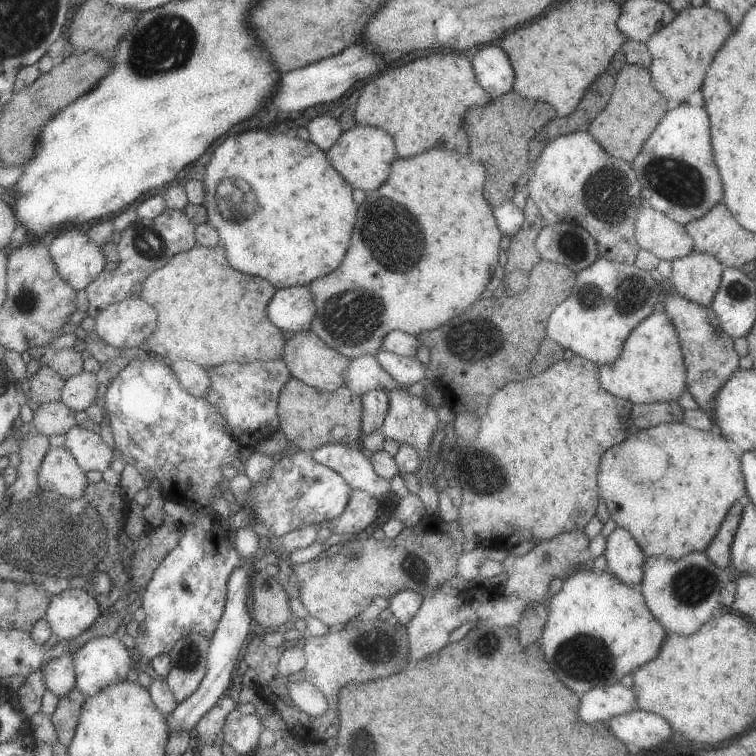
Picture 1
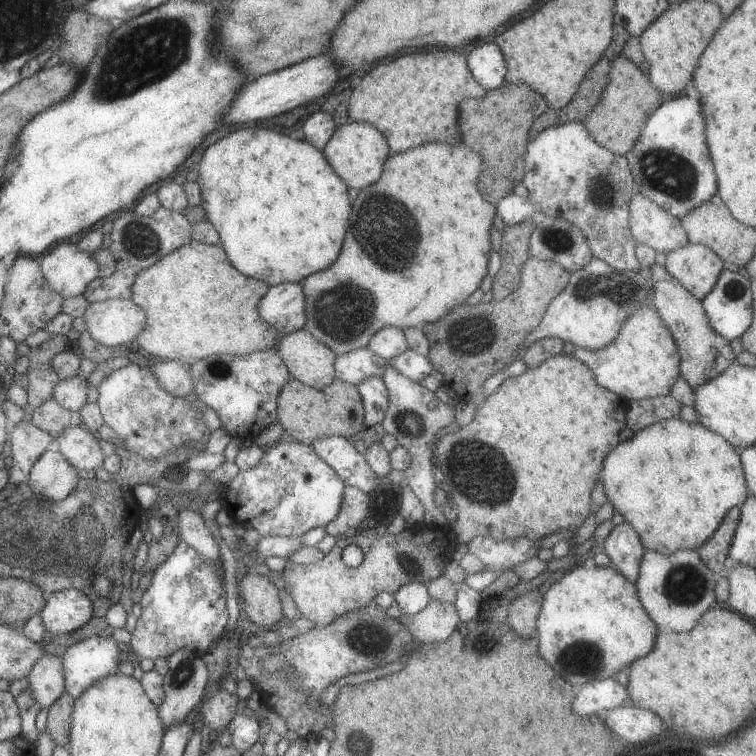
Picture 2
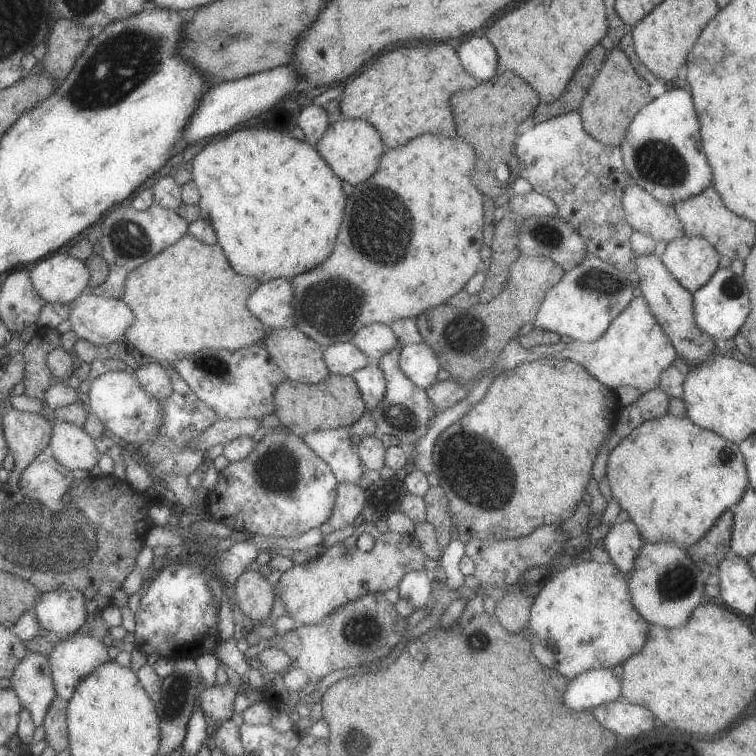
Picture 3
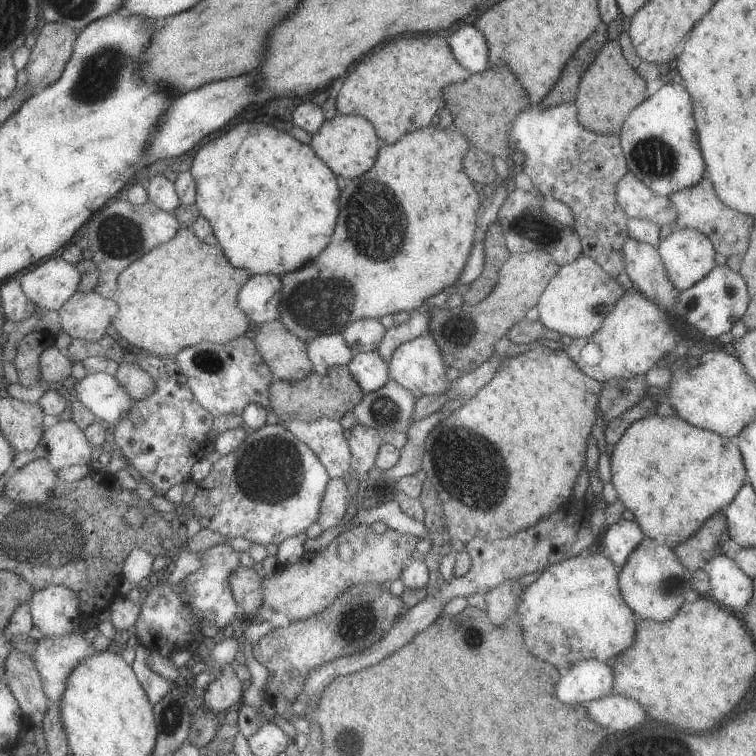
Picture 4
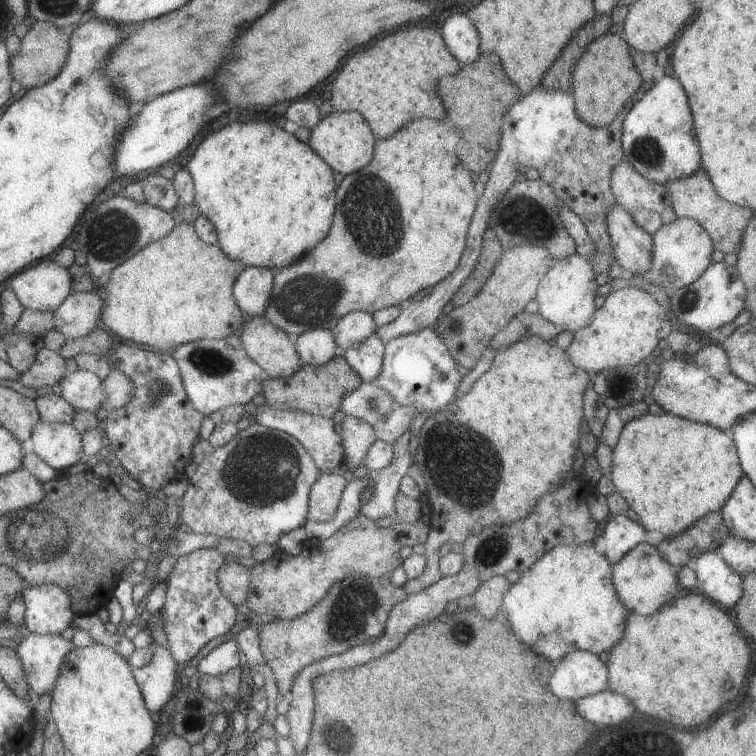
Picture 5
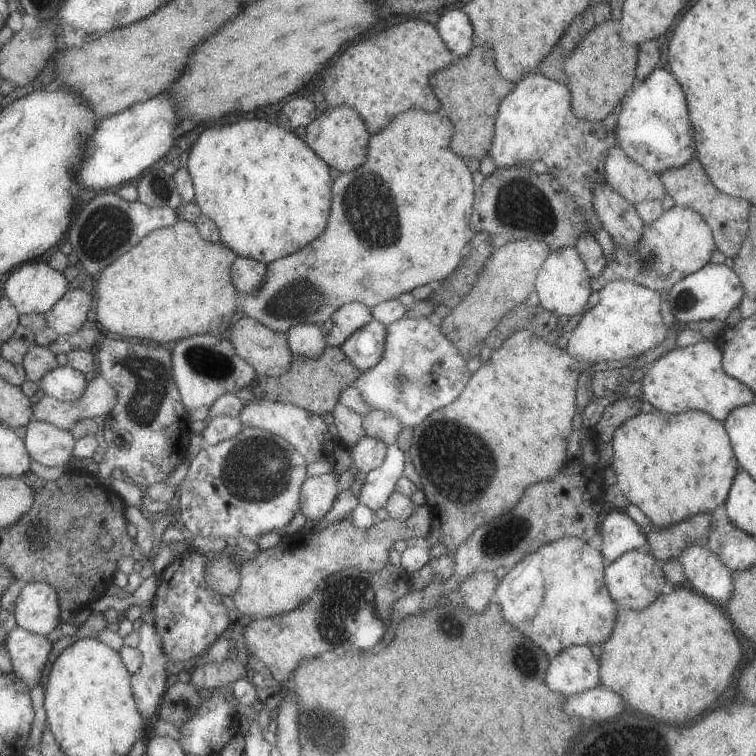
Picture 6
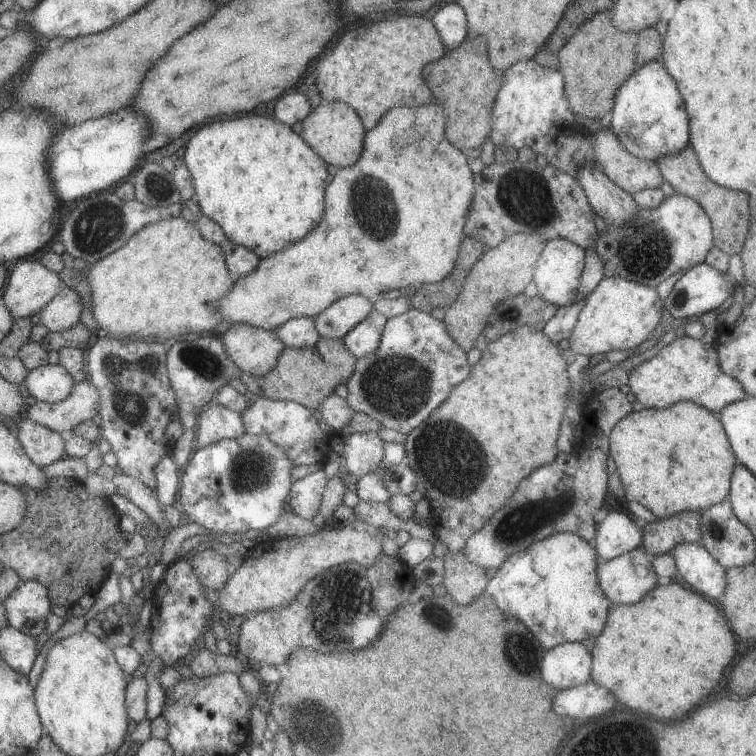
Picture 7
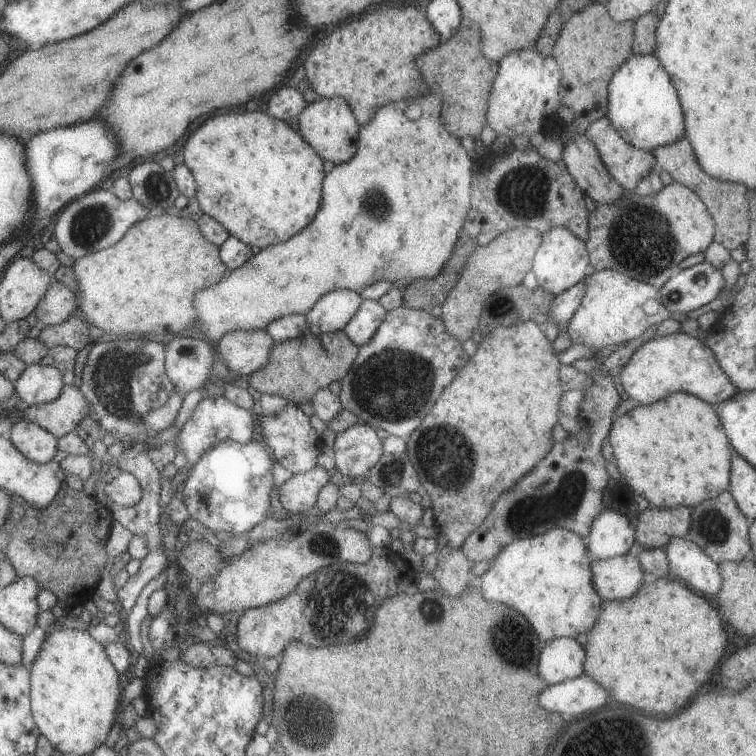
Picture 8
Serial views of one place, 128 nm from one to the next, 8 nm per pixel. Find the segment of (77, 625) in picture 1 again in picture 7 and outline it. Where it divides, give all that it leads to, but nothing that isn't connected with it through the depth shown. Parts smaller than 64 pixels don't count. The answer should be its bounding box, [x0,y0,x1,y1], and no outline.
[4,581,53,638]

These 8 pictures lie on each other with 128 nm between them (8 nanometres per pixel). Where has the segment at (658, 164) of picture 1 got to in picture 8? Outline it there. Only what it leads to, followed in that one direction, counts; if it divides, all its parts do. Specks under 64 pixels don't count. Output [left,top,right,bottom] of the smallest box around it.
[607,54,686,151]

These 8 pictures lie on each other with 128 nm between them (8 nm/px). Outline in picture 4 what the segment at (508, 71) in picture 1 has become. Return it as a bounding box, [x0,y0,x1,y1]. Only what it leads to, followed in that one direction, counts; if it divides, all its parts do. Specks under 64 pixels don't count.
[447,22,490,74]

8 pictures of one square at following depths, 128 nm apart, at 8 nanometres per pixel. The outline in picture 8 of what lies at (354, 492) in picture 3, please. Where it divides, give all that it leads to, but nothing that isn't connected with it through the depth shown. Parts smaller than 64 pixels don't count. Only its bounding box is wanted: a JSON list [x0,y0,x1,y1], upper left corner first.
[279,465,330,516]

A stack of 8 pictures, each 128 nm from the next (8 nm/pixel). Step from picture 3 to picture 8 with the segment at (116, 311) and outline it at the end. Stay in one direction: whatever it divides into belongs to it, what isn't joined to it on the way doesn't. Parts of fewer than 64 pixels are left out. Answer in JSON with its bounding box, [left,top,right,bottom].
[35,281,78,326]

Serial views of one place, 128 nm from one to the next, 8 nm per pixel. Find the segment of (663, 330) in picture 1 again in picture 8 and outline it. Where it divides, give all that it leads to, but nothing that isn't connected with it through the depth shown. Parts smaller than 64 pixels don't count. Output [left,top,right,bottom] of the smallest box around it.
[567,268,671,351]

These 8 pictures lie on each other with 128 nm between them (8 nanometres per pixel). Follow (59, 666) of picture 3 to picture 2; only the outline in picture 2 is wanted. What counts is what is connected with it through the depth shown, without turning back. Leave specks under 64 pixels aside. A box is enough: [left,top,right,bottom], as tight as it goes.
[61,636,125,699]

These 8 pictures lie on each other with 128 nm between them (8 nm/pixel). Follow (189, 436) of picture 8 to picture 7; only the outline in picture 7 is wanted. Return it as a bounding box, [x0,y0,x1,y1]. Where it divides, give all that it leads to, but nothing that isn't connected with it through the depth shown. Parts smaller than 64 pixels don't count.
[194,401,247,449]

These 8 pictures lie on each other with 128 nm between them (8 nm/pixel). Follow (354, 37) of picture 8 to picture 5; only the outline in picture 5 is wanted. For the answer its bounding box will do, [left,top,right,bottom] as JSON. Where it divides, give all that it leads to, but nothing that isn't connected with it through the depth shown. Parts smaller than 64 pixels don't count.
[330,24,461,139]

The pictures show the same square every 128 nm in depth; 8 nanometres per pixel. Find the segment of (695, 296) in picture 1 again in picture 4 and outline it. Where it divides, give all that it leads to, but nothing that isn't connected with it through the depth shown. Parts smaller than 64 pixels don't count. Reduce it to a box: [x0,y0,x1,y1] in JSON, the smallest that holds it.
[658,228,716,291]

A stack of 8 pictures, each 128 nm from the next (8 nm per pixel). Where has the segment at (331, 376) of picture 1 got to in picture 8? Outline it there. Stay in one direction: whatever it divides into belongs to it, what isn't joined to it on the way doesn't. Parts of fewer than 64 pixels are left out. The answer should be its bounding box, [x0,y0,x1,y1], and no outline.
[215,329,275,380]

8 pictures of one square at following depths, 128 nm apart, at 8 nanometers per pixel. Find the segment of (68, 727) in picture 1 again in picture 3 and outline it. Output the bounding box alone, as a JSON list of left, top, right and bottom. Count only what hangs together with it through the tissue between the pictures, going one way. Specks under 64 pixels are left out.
[43,696,69,753]

